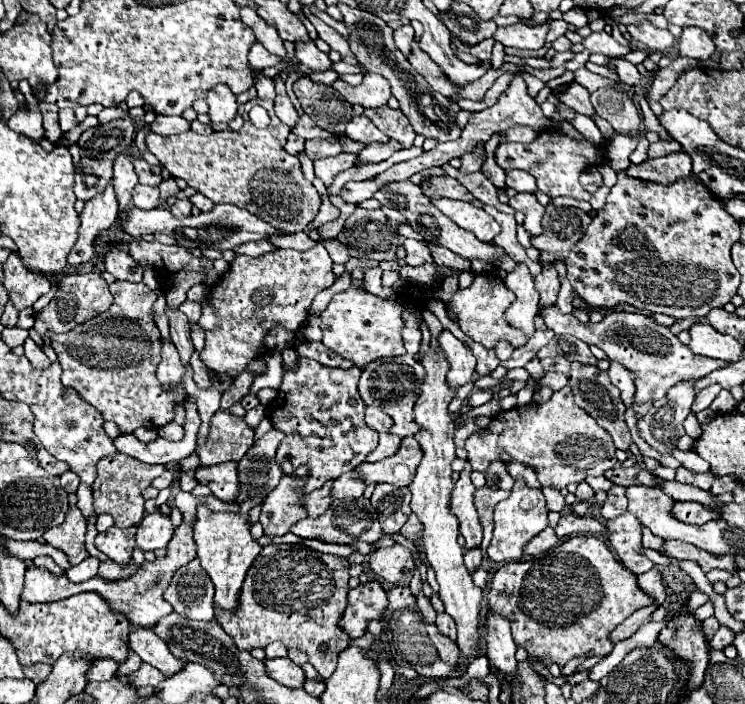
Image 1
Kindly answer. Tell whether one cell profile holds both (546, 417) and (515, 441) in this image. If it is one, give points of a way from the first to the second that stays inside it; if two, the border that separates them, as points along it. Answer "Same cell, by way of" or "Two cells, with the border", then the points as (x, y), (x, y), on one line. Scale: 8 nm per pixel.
Same cell, by way of (529, 432)

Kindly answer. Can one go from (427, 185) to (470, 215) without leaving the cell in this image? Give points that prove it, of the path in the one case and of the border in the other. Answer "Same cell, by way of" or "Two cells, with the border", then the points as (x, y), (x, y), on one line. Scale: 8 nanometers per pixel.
Two cells, with the border (432, 202), (439, 200), (441, 197), (448, 197), (451, 199), (458, 199), (461, 201), (474, 202)

